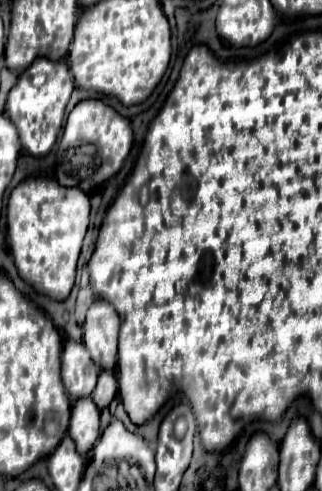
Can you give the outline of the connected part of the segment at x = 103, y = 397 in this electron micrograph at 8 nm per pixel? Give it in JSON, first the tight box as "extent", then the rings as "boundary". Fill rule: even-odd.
{"extent":[91,371,117,409],"boundary":[[[101,371],[99,381],[97,381],[97,387],[95,387],[95,393],[91,395],[91,399],[95,401],[95,405],[99,409],[105,409],[115,399],[115,395],[117,395],[115,373],[113,371]]]}

